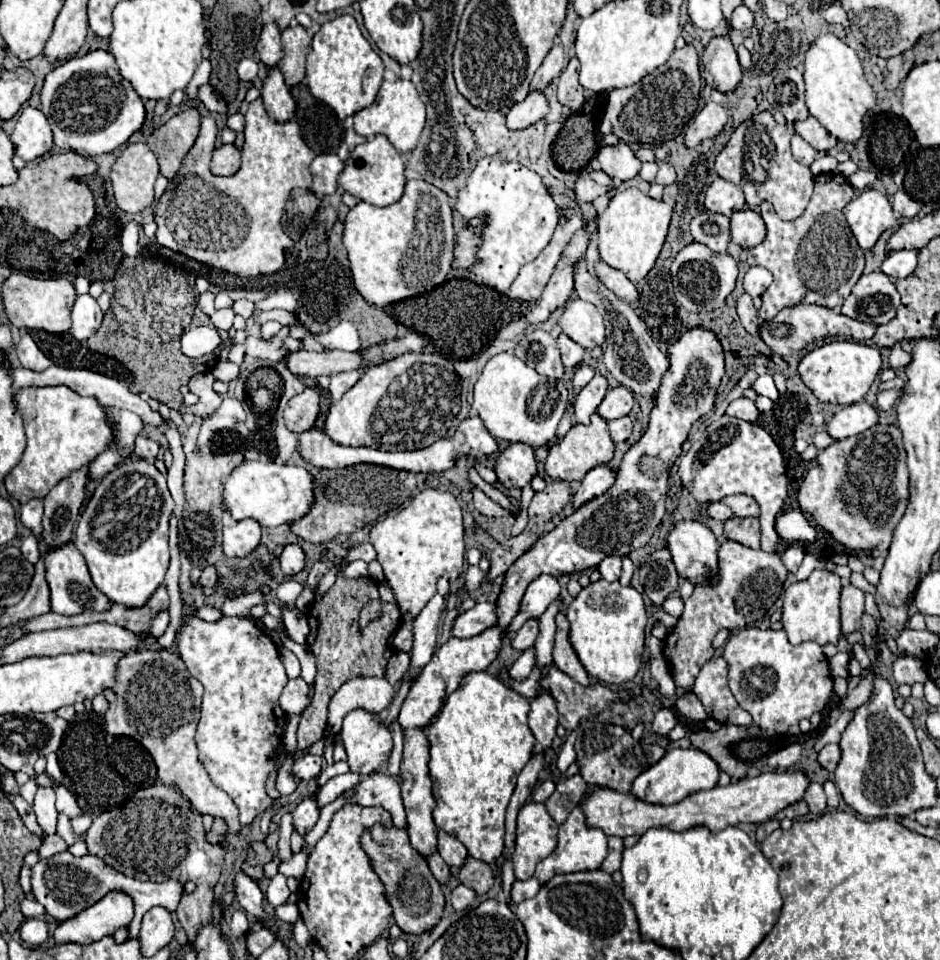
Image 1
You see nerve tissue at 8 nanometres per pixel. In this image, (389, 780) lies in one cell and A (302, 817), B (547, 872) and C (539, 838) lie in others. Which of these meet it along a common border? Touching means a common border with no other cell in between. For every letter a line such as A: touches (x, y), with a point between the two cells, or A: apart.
A: touches (315, 824)
B: apart
C: apart

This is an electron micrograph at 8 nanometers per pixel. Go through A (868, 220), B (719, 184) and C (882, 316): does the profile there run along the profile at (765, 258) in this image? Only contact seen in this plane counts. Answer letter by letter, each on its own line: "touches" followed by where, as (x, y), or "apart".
A: touches (848, 223)
B: apart
C: touches (850, 291)

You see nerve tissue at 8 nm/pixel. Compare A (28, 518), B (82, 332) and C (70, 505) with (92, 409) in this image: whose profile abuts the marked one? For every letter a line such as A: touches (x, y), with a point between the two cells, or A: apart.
A: touches (32, 498)
B: apart
C: touches (63, 478)

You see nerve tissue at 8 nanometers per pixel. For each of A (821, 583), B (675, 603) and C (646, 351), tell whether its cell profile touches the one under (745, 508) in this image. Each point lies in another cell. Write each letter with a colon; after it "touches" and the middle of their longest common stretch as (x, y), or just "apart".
A: apart
B: apart
C: apart

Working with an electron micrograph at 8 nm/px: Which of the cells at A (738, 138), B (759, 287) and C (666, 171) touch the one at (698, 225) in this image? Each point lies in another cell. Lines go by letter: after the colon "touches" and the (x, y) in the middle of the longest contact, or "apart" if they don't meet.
A: apart
B: apart
C: apart

